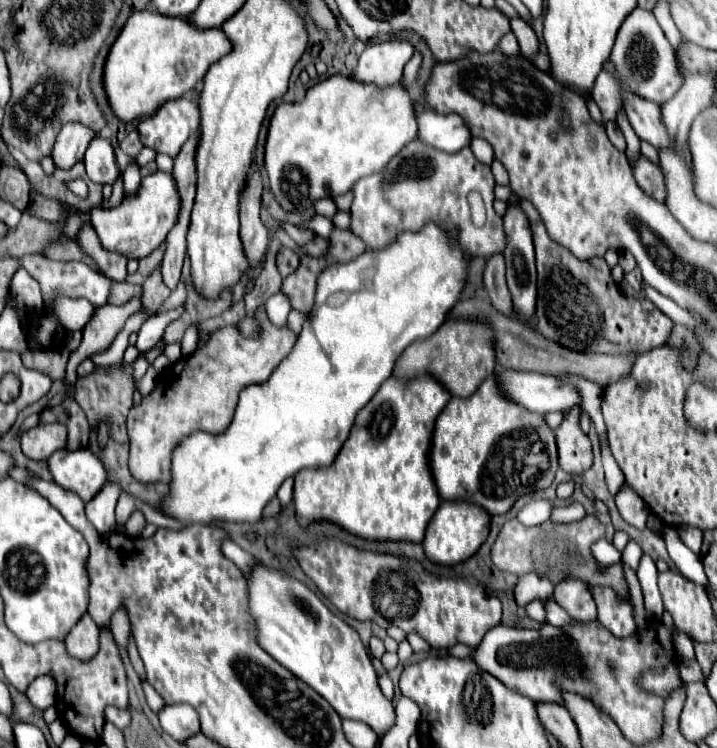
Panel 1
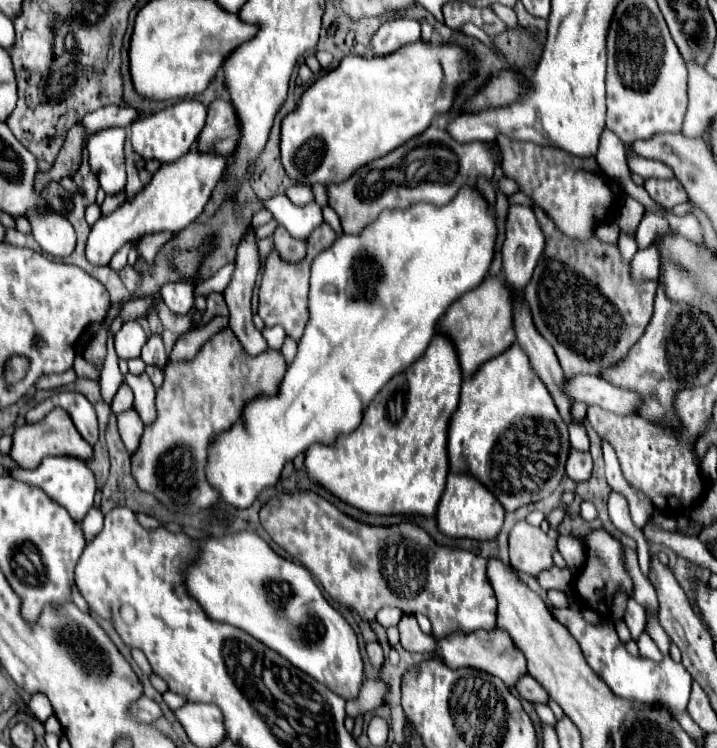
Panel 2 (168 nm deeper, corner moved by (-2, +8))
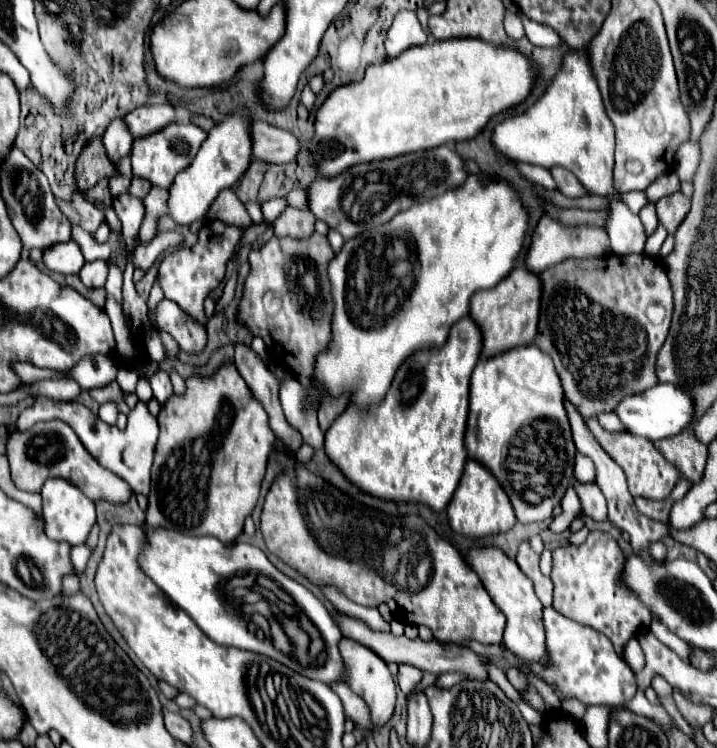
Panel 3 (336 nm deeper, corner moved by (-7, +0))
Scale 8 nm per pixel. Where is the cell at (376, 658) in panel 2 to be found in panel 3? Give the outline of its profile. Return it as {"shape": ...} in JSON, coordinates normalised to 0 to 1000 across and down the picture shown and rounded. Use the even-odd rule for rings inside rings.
{"shape":[[[490,853],[476,856],[476,874],[478,874],[478,885],[484,888],[481,914],[515,941],[520,971],[537,968],[543,963],[543,957],[548,955],[548,944],[551,944],[551,912],[540,893],[540,885],[531,877],[526,877],[517,866],[512,866]]]}

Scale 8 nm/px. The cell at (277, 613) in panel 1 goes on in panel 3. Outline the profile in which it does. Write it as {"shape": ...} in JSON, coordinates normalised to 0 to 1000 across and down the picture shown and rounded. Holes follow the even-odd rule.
{"shape":[[[202,703],[202,711],[205,711],[205,730],[194,743],[197,759],[236,797],[241,807],[255,813],[272,829],[272,834],[297,858],[372,874],[375,880],[384,880],[386,885],[409,893],[411,898],[434,909],[445,909],[453,914],[478,912],[481,888],[478,888],[478,877],[473,874],[473,858],[478,856],[478,845],[456,818],[453,807],[431,786],[389,765],[375,751],[375,746],[367,741],[364,733],[347,725],[311,727],[297,717],[258,717],[247,709],[233,709],[233,706],[211,709]],[[378,832],[386,832],[392,850],[381,848]]]}

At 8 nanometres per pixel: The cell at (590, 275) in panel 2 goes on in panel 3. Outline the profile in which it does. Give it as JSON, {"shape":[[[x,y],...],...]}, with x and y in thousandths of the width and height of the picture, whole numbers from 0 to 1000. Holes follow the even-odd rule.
{"shape":[[[844,340],[824,345],[788,345],[777,356],[763,358],[752,366],[755,374],[755,422],[752,441],[746,449],[746,463],[768,476],[774,484],[774,495],[782,505],[785,521],[805,540],[805,548],[824,559],[835,551],[852,551],[861,535],[883,524],[900,524],[916,513],[916,503],[911,497],[916,468],[927,457],[933,428],[939,417],[939,393],[930,364],[916,345],[897,340]],[[908,406],[922,406],[927,417],[927,428],[922,433],[908,433],[900,425],[900,414]]]}

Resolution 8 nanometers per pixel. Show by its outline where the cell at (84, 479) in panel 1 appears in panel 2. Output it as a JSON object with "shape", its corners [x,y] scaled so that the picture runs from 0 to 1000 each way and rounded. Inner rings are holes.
{"shape":[[[86,610],[61,612],[50,628],[14,626],[14,639],[28,642],[28,644],[39,644],[39,647],[47,647],[47,650],[59,652],[73,668],[78,668],[84,676],[89,676],[98,684],[98,690],[100,690],[100,695],[106,701],[112,701],[117,695],[117,690],[123,687],[123,682],[131,674],[131,660],[134,660],[131,634],[126,631],[123,620],[109,615],[109,612],[86,612]]]}

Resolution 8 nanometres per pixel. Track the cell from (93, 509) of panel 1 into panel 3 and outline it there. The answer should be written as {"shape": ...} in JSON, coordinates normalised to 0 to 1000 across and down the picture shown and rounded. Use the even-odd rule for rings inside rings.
{"shape":[[[116,727],[116,730],[102,730],[102,735],[99,735],[99,749],[102,749],[102,757],[107,759],[110,767],[119,762],[121,749],[127,746],[127,738],[130,738],[130,735],[127,735],[121,727]]]}

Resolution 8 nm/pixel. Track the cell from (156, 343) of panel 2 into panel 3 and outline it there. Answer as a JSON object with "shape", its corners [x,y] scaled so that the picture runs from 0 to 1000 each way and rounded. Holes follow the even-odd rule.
{"shape":[[[222,492],[211,505],[208,505],[208,511],[211,511],[211,519],[213,519],[213,529],[225,537],[225,543],[227,543],[227,537],[241,527],[241,516],[238,516],[238,508],[236,508],[236,500],[227,495],[227,492]]]}

